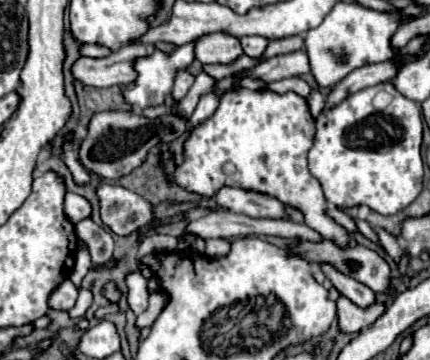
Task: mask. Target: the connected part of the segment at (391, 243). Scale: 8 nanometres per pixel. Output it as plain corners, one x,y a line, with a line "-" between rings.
384,229
379,230
378,237
383,248
386,250
389,256
392,257
394,262
398,264
403,250
400,248
397,239

